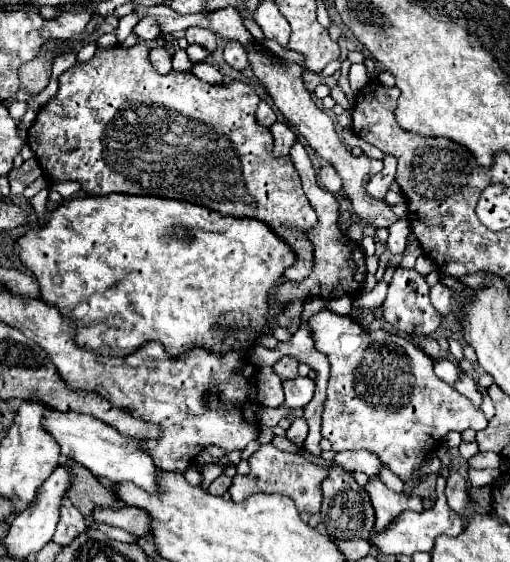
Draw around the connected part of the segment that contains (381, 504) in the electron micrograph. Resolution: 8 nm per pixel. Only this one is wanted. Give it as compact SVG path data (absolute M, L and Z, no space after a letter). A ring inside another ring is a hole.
M372 478L366 484L366 490L370 494L370 502L374 506L376 512L376 532L384 532L404 510L414 510L414 512L422 512L422 500L418 496L410 496L410 494L396 494L392 490L388 490L380 478Z

